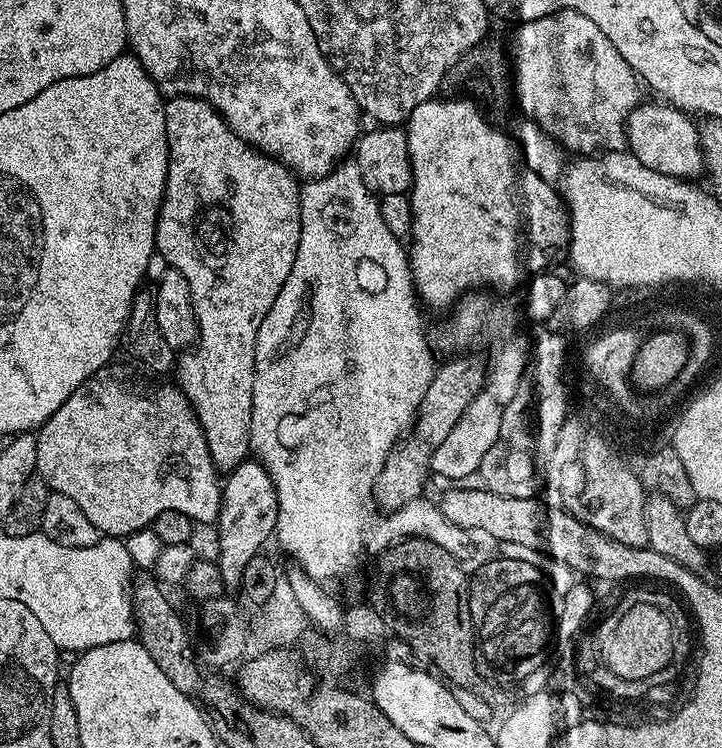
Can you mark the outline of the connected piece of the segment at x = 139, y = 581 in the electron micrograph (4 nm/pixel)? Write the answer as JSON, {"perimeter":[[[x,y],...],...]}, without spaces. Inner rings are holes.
{"perimeter":[[[136,574],[132,577],[132,613],[136,615],[136,632],[140,644],[154,658],[162,674],[182,690],[182,694],[195,697],[202,688],[202,675],[196,665],[196,654],[188,641],[188,628],[184,620],[172,609],[170,601],[164,597],[165,589],[152,574]],[[164,591],[164,592],[163,592]]]}

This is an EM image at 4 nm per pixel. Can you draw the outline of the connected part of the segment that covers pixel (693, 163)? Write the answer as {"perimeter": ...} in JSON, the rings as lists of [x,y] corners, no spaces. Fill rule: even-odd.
{"perimeter":[[[641,102],[628,116],[628,123],[624,125],[624,133],[628,136],[627,151],[636,156],[642,166],[658,170],[658,174],[666,174],[679,180],[696,178],[704,168],[704,151],[700,148],[697,121],[689,113],[681,112],[667,102],[655,103]]]}

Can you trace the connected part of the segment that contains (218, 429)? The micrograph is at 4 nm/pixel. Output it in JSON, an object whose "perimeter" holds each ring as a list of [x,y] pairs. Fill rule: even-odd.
{"perimeter":[[[173,96],[165,103],[164,117],[166,118],[166,138],[168,139],[168,173],[166,174],[166,190],[164,201],[160,207],[160,217],[156,223],[156,251],[166,258],[169,268],[178,270],[186,282],[190,282],[190,294],[194,302],[194,314],[198,322],[200,335],[195,344],[191,345],[179,357],[174,369],[174,380],[185,398],[192,403],[196,411],[198,422],[206,434],[206,446],[210,446],[210,458],[215,462],[221,473],[229,474],[242,463],[249,459],[250,445],[248,439],[250,418],[252,417],[252,399],[254,398],[254,378],[256,377],[256,339],[258,326],[262,326],[262,318],[270,314],[270,306],[274,306],[274,298],[278,298],[278,290],[288,278],[290,270],[296,265],[298,242],[300,241],[300,189],[297,177],[286,165],[271,156],[256,151],[252,145],[247,144],[243,138],[234,132],[205,100],[193,96]]]}

